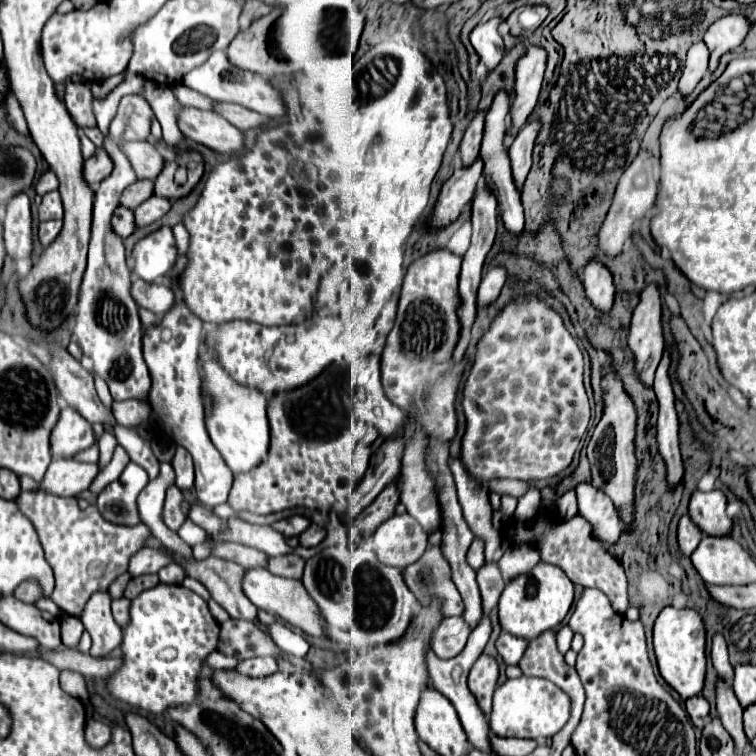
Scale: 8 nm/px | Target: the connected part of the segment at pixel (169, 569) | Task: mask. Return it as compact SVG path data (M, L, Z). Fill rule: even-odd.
M169 564L159 570L159 578L163 584L181 584L185 580L185 568L181 564Z

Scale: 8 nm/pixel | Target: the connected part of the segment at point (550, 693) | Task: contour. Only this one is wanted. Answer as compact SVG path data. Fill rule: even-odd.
M519 676L495 690L491 730L503 738L553 738L571 718L571 698L545 678Z

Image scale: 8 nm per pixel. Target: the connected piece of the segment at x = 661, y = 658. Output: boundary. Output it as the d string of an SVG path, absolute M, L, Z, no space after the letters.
M673 606L663 608L653 628L653 646L663 680L673 690L677 690L683 700L701 694L705 684L707 658L705 658L705 624L699 612L691 608L681 608L681 610Z

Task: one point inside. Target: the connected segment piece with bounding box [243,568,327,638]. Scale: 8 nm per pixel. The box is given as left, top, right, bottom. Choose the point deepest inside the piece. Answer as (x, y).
(288, 599)

